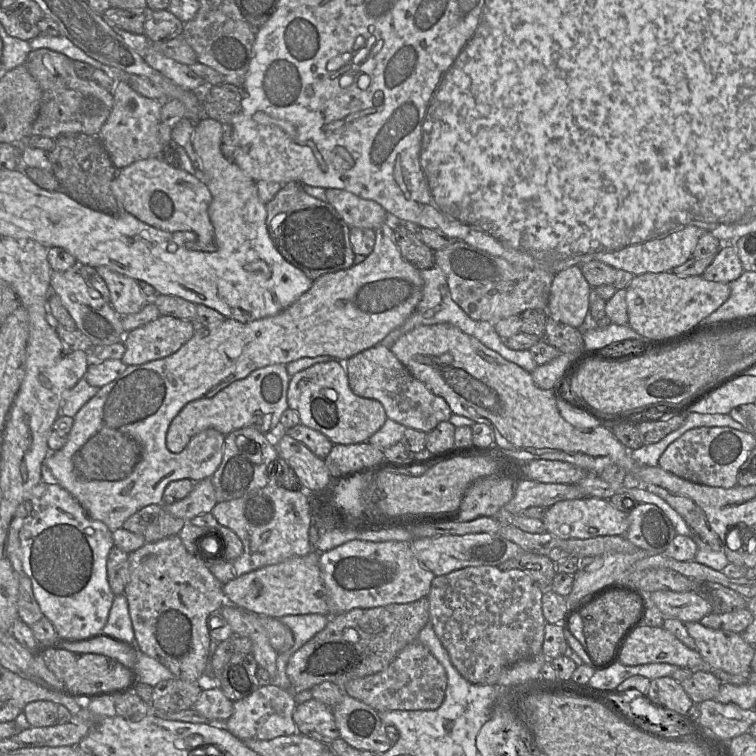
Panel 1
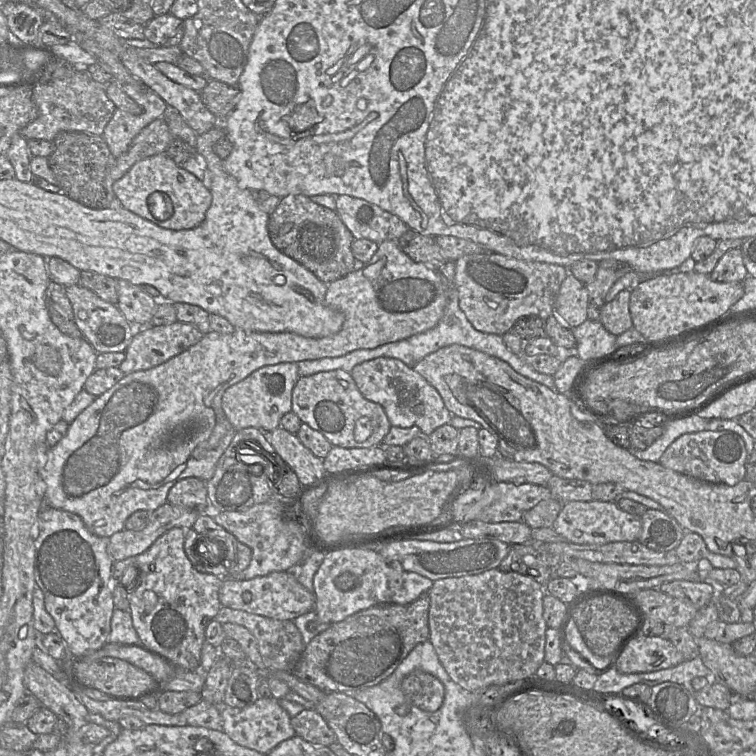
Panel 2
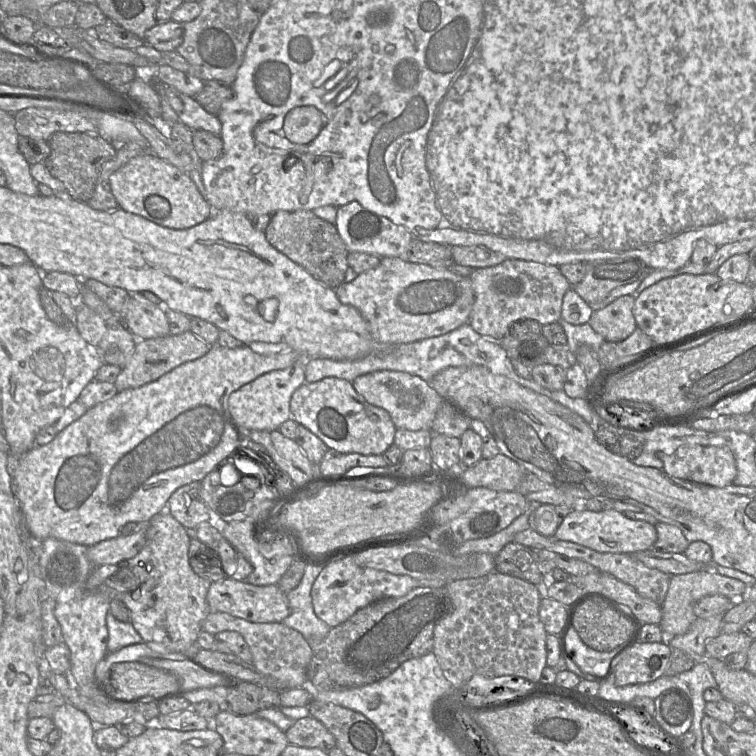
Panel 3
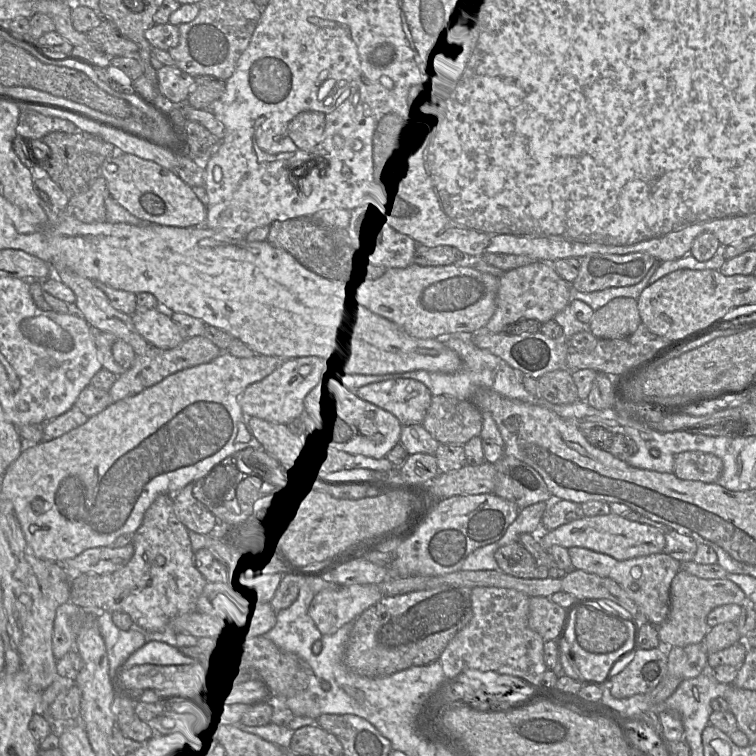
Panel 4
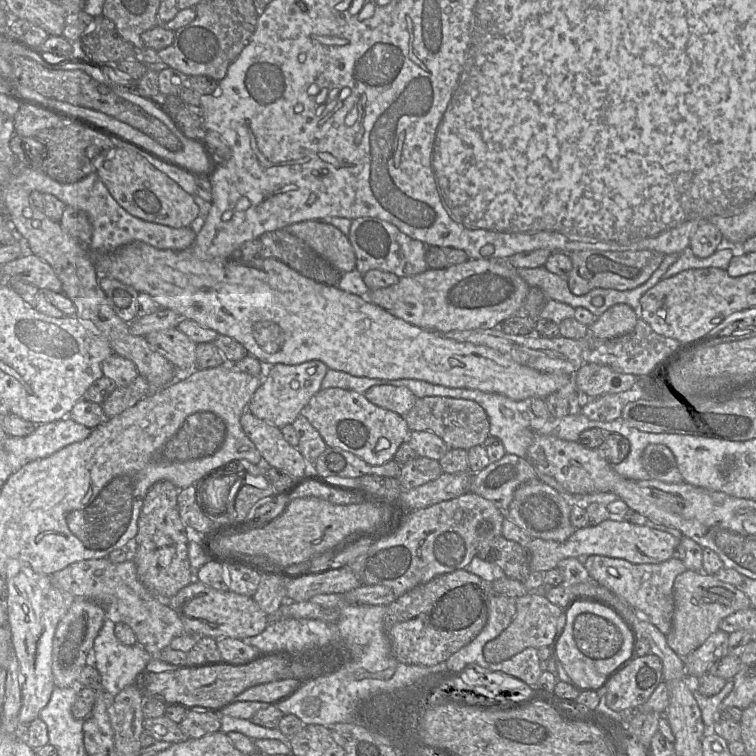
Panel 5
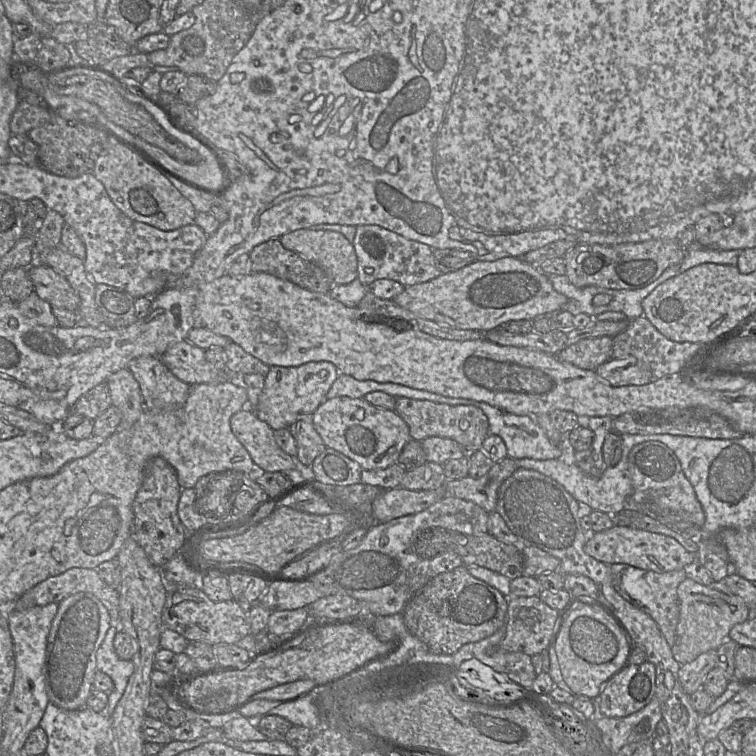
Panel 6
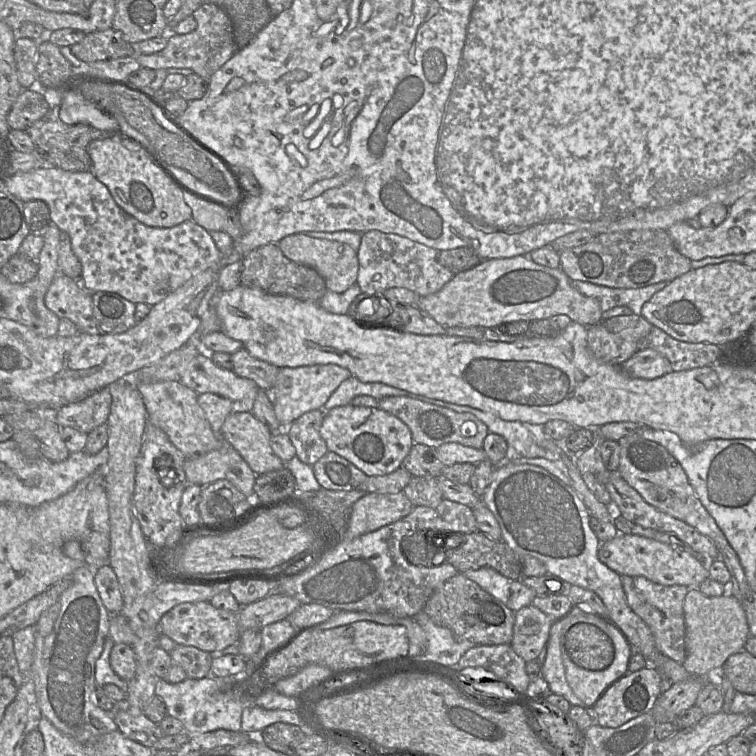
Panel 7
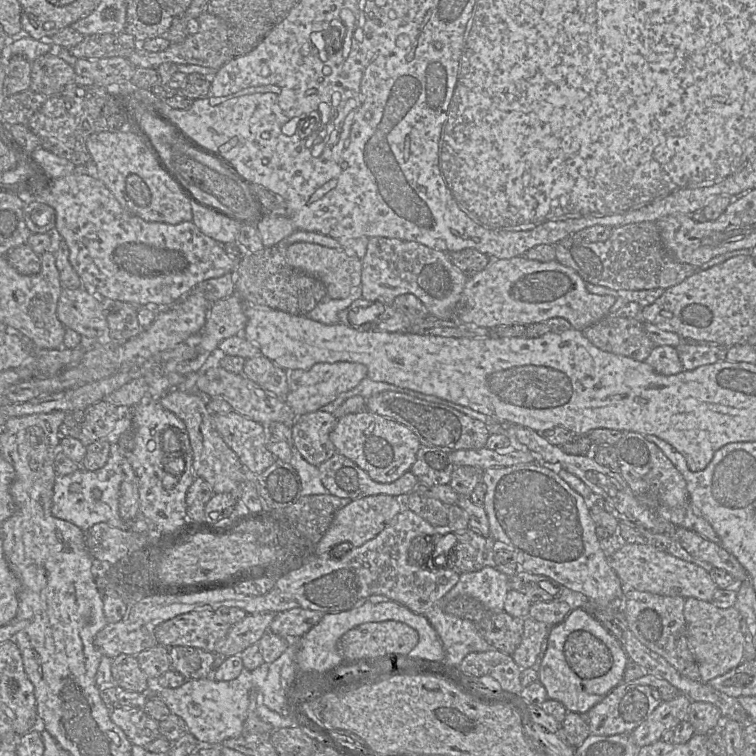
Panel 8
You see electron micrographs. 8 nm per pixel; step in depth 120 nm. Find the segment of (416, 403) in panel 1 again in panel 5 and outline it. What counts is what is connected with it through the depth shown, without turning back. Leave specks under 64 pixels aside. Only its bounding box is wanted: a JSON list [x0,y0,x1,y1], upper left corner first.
[364,385,418,419]

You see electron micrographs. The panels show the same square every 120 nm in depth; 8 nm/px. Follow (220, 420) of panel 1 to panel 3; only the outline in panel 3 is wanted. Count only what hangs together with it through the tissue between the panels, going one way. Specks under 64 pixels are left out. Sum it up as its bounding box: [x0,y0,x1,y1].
[228,361,305,430]

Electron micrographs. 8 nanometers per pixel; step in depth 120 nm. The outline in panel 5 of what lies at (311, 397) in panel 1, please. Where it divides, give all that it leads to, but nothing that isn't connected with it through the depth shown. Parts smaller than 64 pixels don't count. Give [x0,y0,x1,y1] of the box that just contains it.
[301,388,411,466]

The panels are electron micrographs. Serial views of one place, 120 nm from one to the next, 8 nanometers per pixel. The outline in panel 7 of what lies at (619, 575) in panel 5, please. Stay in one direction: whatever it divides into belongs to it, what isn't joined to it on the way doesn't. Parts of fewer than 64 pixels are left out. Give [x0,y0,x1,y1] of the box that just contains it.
[620,575,689,665]

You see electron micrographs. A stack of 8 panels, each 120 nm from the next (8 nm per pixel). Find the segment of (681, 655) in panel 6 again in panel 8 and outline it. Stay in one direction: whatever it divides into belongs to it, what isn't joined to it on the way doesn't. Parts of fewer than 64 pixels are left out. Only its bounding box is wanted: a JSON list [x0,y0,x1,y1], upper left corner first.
[684,598,744,683]

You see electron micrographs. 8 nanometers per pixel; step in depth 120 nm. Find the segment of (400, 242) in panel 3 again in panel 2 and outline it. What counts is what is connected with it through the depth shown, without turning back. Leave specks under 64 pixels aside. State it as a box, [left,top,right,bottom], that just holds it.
[335,195,409,243]

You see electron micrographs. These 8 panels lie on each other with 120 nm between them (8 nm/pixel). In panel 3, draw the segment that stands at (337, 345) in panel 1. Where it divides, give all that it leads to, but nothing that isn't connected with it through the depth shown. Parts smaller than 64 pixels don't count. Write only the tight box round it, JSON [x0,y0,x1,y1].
[11,257,474,547]

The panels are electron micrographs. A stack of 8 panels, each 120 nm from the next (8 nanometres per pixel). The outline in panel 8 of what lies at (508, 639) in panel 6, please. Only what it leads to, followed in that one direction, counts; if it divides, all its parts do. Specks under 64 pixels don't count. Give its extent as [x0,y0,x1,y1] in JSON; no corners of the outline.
[511,616,550,670]

